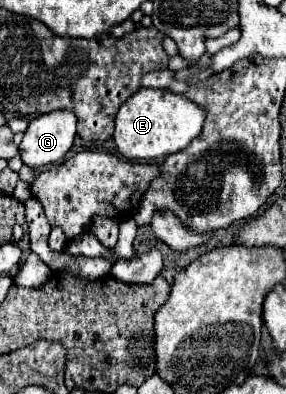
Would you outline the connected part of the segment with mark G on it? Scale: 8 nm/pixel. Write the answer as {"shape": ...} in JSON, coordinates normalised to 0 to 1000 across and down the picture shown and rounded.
{"shape":[[[178,282],[122,297],[87,332],[66,388],[87,419],[150,424],[227,404],[269,343],[269,297],[248,282]]]}

